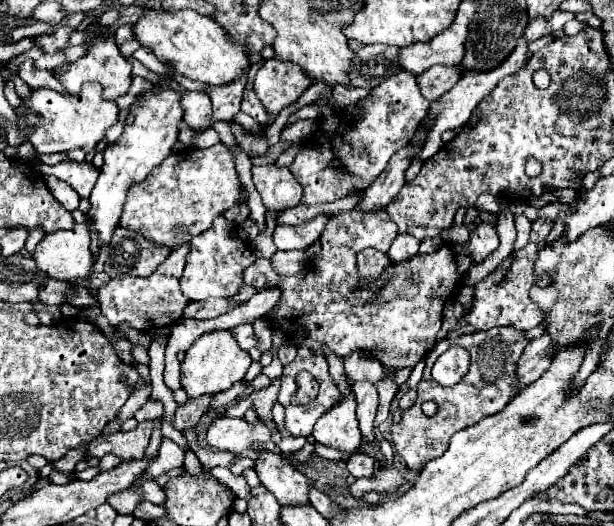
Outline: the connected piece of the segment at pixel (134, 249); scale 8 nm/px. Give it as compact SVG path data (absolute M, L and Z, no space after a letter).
M119 226L111 238L111 256L105 262L105 272L109 278L151 276L169 254L171 248L163 248L163 244L151 244L151 240L139 236L139 232Z

